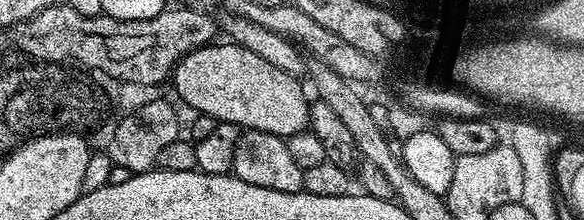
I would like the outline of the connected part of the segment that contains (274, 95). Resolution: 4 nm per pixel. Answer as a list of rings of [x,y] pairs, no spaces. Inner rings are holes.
[[[216,45],[193,50],[176,66],[176,90],[186,105],[193,106],[193,111],[210,115],[213,120],[277,134],[285,140],[309,125],[310,102],[304,99],[301,79],[266,64],[262,56],[254,56],[245,46]]]

